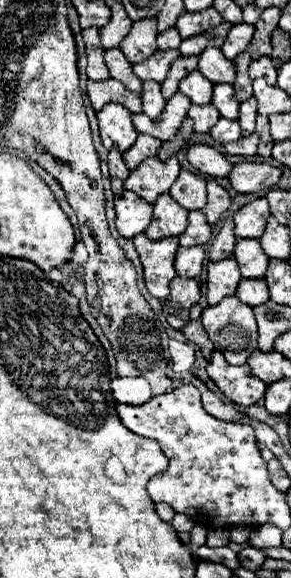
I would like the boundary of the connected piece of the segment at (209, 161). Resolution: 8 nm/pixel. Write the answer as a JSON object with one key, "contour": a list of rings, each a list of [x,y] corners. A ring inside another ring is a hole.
{"contour":[[[195,144],[187,150],[189,164],[199,170],[201,174],[207,174],[211,178],[227,176],[231,172],[231,162],[213,146],[207,144]]]}

